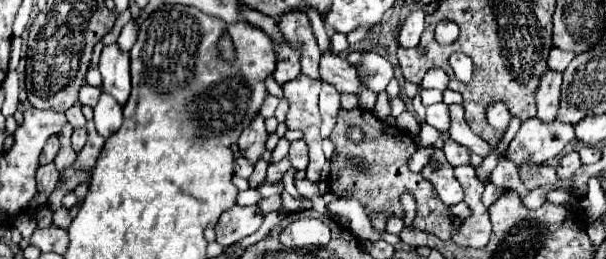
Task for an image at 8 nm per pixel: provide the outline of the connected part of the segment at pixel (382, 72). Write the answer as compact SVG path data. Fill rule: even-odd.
M360 51L360 61L356 63L360 83L374 93L386 89L388 81L394 77L394 69L388 59L376 51Z

